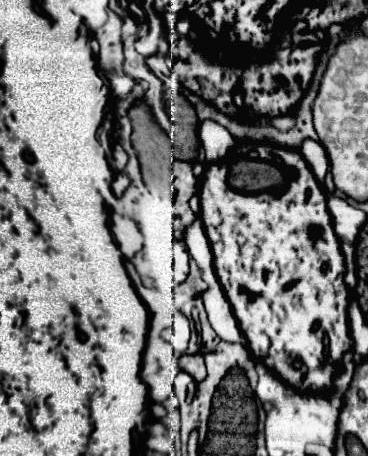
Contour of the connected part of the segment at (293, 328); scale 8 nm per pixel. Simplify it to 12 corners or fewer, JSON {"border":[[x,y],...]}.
{"border":[[300,152],[284,190],[200,184],[250,352],[296,392],[352,348],[344,256]]}

